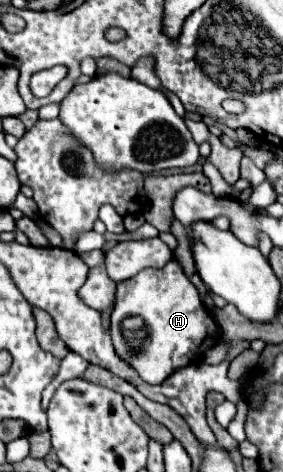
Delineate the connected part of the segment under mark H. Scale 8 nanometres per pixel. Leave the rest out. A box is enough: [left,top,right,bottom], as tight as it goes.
[110,257,220,384]

